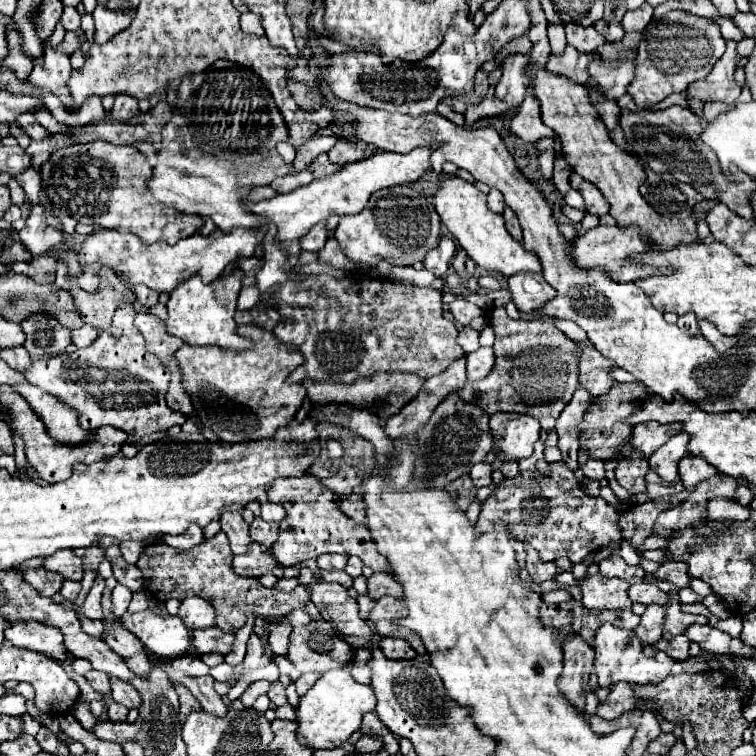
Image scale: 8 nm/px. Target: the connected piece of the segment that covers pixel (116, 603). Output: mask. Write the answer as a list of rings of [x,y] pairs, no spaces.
[[[117,584],[113,590],[113,612],[117,618],[127,610],[129,602],[131,602],[131,590],[123,584]]]

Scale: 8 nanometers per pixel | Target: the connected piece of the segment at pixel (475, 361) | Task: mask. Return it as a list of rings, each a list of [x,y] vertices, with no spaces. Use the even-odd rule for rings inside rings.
[[[479,348],[477,352],[467,354],[467,378],[481,380],[489,376],[489,372],[493,370],[493,364],[495,364],[493,348]]]

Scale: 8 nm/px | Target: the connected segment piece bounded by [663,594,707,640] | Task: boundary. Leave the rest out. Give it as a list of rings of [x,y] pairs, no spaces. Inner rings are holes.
[[[671,594],[667,602],[667,620],[663,628],[663,640],[671,640],[677,634],[683,634],[691,624],[707,624],[707,622],[697,622],[697,616],[681,612],[681,604],[677,598]]]

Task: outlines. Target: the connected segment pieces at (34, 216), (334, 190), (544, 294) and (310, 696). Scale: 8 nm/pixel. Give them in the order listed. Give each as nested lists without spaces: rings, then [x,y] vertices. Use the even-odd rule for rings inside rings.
[[[45,190],[39,196],[41,204],[31,204],[31,214],[27,218],[25,228],[19,232],[23,244],[29,248],[29,252],[33,252],[33,256],[41,256],[45,254],[49,248],[57,246],[63,240],[61,230],[57,230],[55,226],[47,224],[45,218],[45,210],[53,210],[53,202],[49,200],[49,196],[45,194]]]
[[[415,148],[407,154],[395,154],[395,152],[377,152],[371,158],[363,158],[351,164],[345,164],[339,172],[331,176],[323,176],[313,180],[307,186],[299,186],[287,194],[277,194],[273,198],[261,200],[251,204],[247,210],[257,216],[265,216],[277,226],[277,242],[285,240],[299,240],[309,232],[311,226],[317,222],[327,220],[331,214],[345,216],[345,214],[359,214],[369,196],[381,188],[389,186],[399,186],[399,184],[409,184],[417,182],[423,178],[423,174],[431,168],[431,156],[433,148]]]
[[[519,272],[507,280],[507,288],[511,292],[511,300],[519,312],[535,312],[543,308],[549,300],[555,298],[555,288],[551,288],[543,274],[535,272]]]
[[[335,668],[325,672],[317,684],[301,698],[297,708],[297,724],[299,724],[299,740],[301,744],[311,746],[313,750],[319,748],[337,748],[349,740],[349,736],[361,728],[361,720],[365,712],[375,710],[375,696],[373,688],[359,684],[351,678],[345,668]]]

